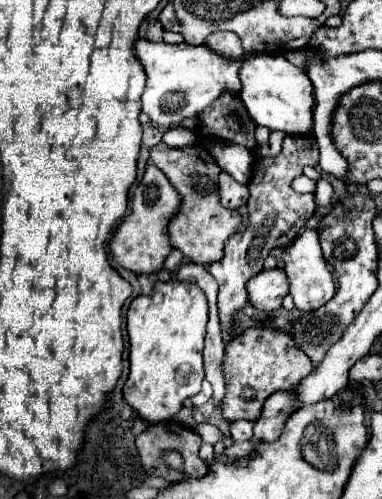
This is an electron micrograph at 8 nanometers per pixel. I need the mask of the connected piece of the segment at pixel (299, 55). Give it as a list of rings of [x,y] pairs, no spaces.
[[[292,50],[284,53],[285,57],[287,55],[287,60],[290,61],[295,66],[303,69],[307,73],[306,66],[306,56],[304,50]]]

